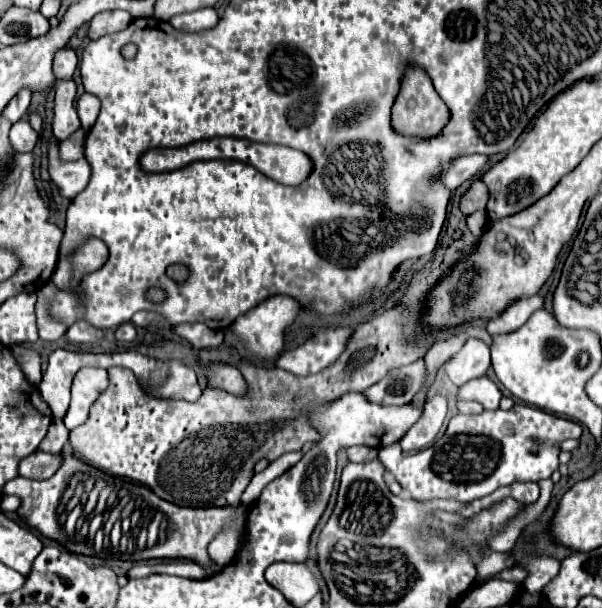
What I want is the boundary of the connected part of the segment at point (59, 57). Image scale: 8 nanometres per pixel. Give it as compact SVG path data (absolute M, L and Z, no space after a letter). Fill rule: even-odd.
M68 47L60 49L56 53L56 57L54 57L54 77L60 79L60 81L62 79L72 79L72 73L74 73L76 65L78 65L76 53L72 49L68 49Z

